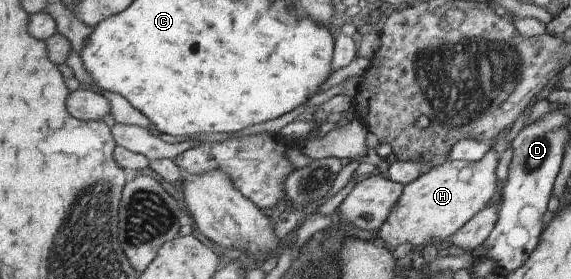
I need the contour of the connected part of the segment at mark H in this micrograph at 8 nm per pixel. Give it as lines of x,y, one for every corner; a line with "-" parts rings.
492,149
481,161
449,160
427,170
419,180
407,185
407,189
393,215
381,228
379,236
391,246
411,242
424,248
427,244
455,237
479,212
486,210
498,192
496,170
499,156

